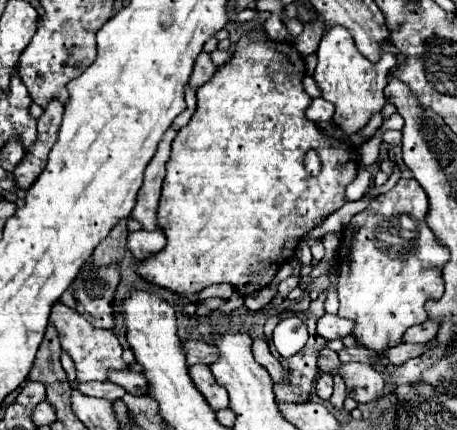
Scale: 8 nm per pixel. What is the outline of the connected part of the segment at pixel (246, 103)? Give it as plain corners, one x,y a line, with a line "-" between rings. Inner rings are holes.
256,24
252,32
262,34
260,40
254,40
252,34
248,34
248,32
240,36
240,40
234,46
234,54
232,54
230,62
224,64
212,76
210,82
206,82
204,86
198,88
198,108
196,108
192,120
184,128
178,130
178,136
172,142
172,154
170,154
170,160
166,164
166,178
164,178
164,188
162,188
162,198
160,198
160,208
158,208
158,224
162,226
162,232
166,234
168,244
166,244
166,248
162,252
158,252
152,258
140,262
138,274
144,280
148,280
148,282
154,282
154,284
164,286
164,288
168,288
172,292
178,292
178,294
194,294
194,292
204,290
210,284
220,284
220,282
228,282
228,284
236,286
236,290
242,296
248,296
248,294
264,288
264,286
268,286
270,280
274,278
276,270
280,268
280,264
288,262
284,258
290,258
296,252
298,240
308,230
314,228
316,220
332,214
334,210
338,210
344,204
344,188
358,174
358,152
356,152
356,146
352,146
346,140
338,140
338,138
326,136
318,128
318,124
314,124
312,120
306,120
306,108
310,106
312,98
304,92
304,84
302,84
304,74
306,74
304,58
298,54
294,44
292,42
278,42
274,38
268,38
264,24
-
308,150
316,150
320,160
322,160
322,172
318,176
310,176
304,170
304,154

